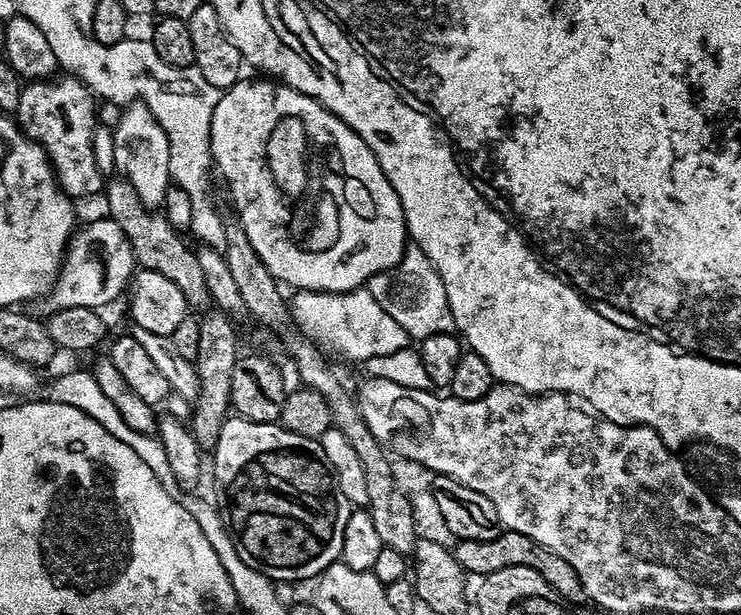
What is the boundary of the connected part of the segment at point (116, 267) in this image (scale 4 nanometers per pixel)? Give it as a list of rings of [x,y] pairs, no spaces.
[[[111,218],[103,219],[92,220],[85,228],[80,226],[73,231],[56,281],[43,297],[45,313],[51,314],[74,306],[104,310],[107,304],[125,295],[137,263],[132,257],[132,247],[126,234],[122,234],[122,226]]]

